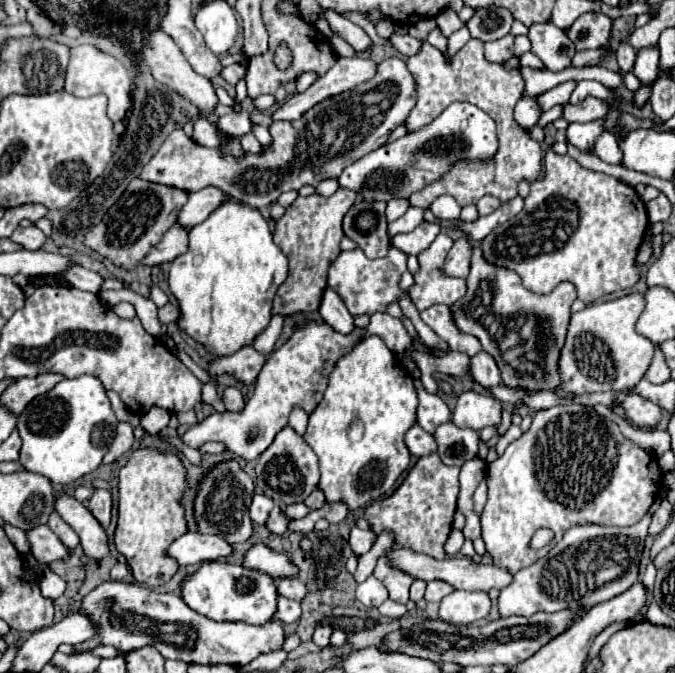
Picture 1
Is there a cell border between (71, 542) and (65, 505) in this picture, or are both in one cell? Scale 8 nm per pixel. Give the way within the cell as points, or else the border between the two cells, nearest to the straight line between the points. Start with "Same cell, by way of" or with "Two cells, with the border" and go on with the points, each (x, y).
Two cells, with the border (55, 511), (78, 534), (80, 545)

